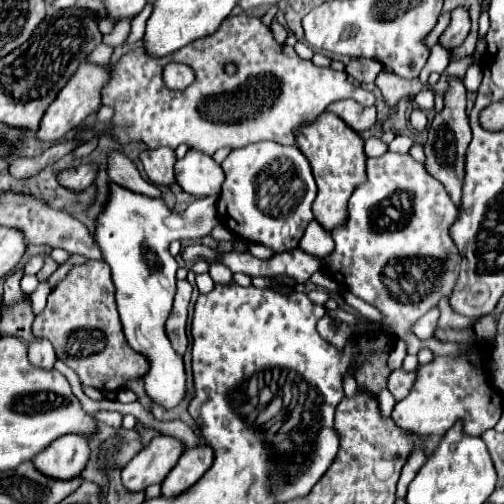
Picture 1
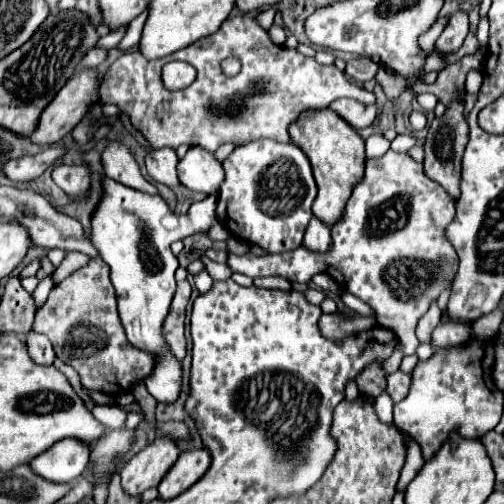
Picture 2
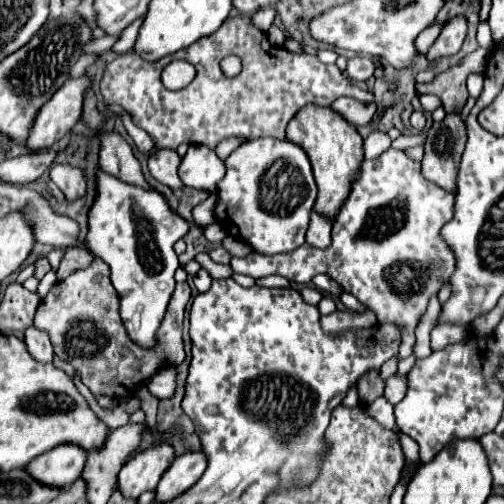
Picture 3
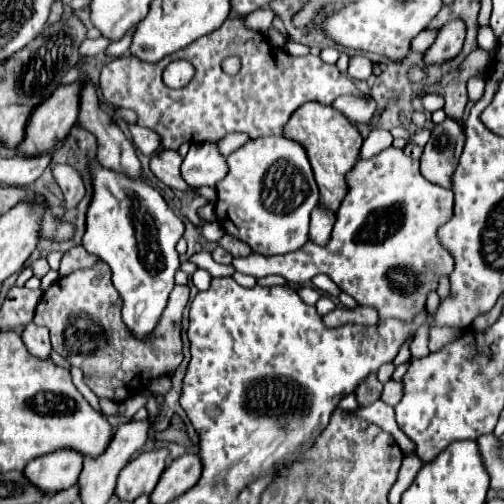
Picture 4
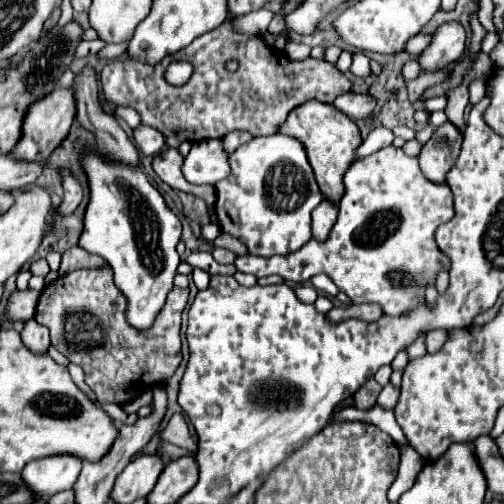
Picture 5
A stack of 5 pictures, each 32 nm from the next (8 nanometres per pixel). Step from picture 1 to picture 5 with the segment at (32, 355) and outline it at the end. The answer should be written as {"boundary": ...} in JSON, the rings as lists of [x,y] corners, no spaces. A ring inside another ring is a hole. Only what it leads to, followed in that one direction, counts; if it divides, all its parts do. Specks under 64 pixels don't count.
{"boundary":[[[30,318],[28,322],[24,322],[22,328],[22,342],[32,348],[32,352],[46,352],[50,346],[50,338],[48,338],[48,328],[40,326],[34,318]]]}

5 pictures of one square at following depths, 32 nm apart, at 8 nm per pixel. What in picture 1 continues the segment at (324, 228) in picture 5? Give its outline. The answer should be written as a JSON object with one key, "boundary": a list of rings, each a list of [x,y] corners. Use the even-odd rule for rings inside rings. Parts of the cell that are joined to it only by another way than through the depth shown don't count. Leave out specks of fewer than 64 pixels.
{"boundary":[[[312,220],[302,236],[302,242],[300,242],[300,248],[306,250],[308,254],[314,254],[318,258],[324,258],[328,256],[332,250],[334,250],[334,240],[330,236],[328,230],[324,230],[324,226],[316,220]]]}

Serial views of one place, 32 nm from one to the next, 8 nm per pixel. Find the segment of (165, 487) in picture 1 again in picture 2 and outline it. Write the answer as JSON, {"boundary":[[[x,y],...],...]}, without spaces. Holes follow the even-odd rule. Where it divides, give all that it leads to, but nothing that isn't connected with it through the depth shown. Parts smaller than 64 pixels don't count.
{"boundary":[[[204,448],[182,452],[174,466],[166,472],[162,482],[158,484],[158,498],[170,500],[178,494],[186,492],[192,484],[196,484],[210,466],[210,456]]]}

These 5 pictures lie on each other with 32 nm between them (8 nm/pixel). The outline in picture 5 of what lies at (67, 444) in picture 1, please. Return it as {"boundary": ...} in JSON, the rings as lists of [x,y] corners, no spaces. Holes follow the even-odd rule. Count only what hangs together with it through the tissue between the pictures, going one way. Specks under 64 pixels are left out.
{"boundary":[[[50,456],[48,460],[32,460],[22,470],[22,480],[34,498],[44,500],[62,490],[70,490],[80,474],[82,460],[74,456]]]}

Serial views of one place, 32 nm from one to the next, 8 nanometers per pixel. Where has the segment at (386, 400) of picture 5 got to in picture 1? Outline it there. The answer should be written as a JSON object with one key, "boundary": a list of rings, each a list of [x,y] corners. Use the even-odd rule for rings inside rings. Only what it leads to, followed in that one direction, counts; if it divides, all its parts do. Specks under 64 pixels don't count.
{"boundary":[[[398,368],[396,372],[390,374],[388,390],[390,390],[390,394],[394,396],[396,402],[400,402],[402,398],[408,396],[408,392],[410,392],[410,388],[414,384],[414,376],[416,376],[414,372],[404,372],[402,368]]]}

